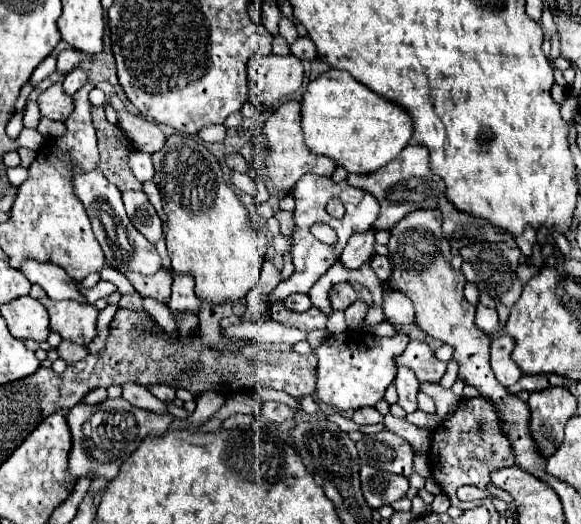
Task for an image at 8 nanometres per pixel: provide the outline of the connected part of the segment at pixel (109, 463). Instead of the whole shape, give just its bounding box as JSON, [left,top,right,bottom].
[67,399,173,479]

